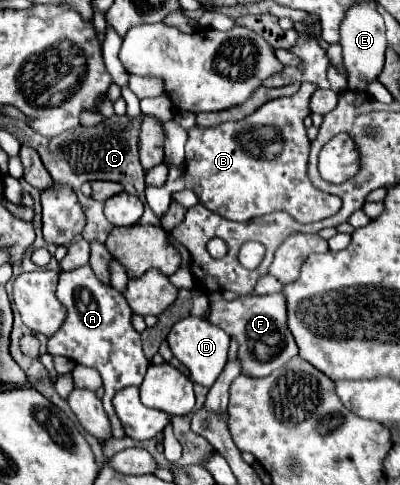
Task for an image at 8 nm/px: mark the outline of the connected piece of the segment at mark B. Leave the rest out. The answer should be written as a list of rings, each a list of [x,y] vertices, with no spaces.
[[[301,84],[295,96],[271,100],[249,118],[213,128],[193,126],[189,130],[185,184],[199,196],[205,208],[235,222],[249,222],[257,216],[283,210],[301,224],[329,218],[341,208],[341,198],[315,190],[307,176],[311,142],[303,120],[311,114],[309,98],[315,90],[315,84]]]

